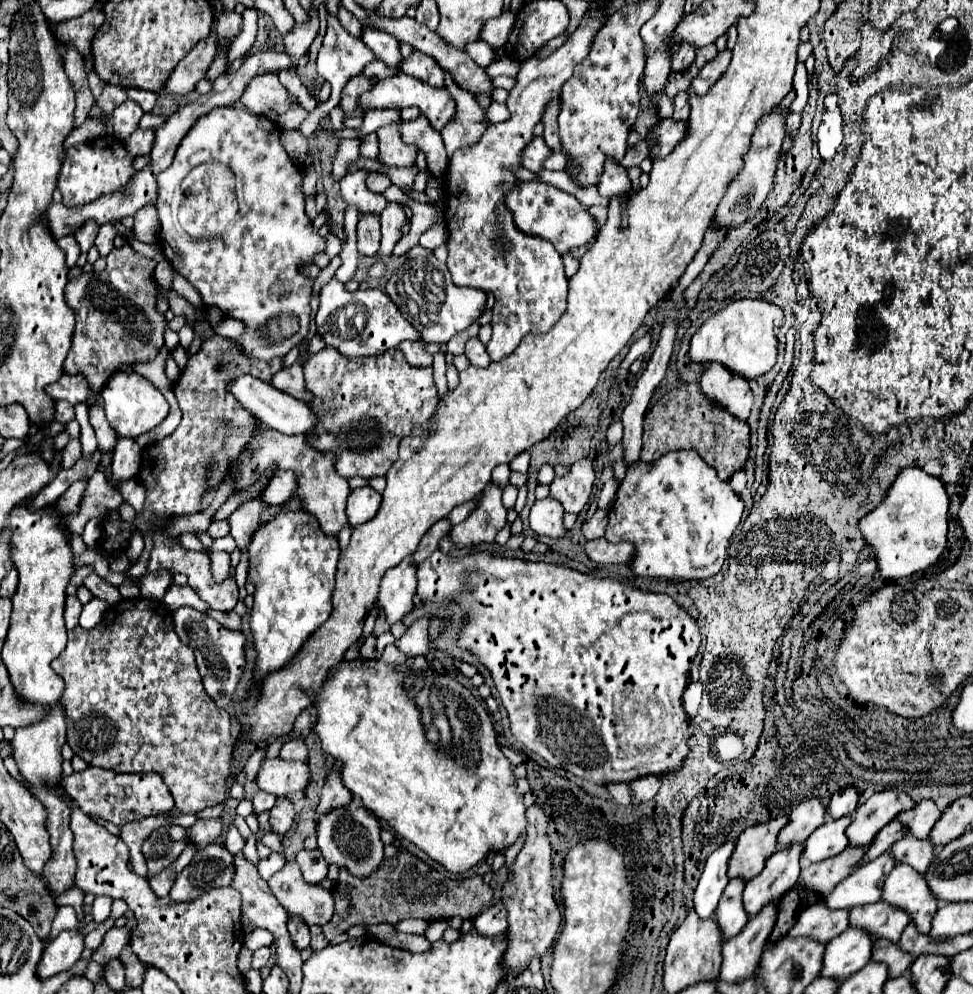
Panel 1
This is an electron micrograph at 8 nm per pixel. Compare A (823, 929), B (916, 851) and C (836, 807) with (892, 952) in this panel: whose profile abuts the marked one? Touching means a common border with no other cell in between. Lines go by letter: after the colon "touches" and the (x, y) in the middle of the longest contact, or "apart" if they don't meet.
A: apart
B: apart
C: apart

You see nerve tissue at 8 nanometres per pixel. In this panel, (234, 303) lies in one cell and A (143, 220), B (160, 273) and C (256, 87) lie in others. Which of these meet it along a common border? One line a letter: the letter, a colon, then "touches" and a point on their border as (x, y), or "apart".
A: touches (158, 222)
B: touches (169, 262)
C: touches (250, 110)

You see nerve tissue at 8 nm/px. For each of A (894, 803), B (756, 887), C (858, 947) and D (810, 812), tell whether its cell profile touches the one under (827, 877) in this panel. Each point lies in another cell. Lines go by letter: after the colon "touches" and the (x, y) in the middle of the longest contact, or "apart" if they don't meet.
A: touches (857, 847)
B: touches (799, 875)
C: apart
D: apart

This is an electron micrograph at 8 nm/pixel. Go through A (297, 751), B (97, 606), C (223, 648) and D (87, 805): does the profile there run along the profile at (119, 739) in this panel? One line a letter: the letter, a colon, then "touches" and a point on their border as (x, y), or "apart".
A: apart
B: touches (96, 624)
C: touches (196, 665)
D: touches (141, 772)

